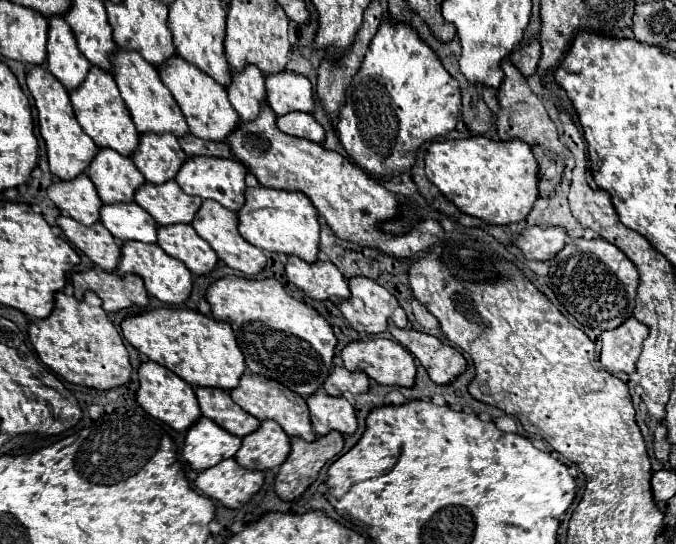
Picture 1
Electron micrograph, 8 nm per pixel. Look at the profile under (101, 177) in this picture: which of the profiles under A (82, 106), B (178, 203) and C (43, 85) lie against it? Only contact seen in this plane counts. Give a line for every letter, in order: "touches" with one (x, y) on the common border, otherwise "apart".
A: touches (114, 150)
B: touches (136, 190)
C: touches (91, 159)

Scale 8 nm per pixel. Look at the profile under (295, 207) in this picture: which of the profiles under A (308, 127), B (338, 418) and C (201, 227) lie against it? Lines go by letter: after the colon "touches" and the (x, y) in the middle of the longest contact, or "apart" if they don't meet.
A: apart
B: apart
C: touches (244, 238)

